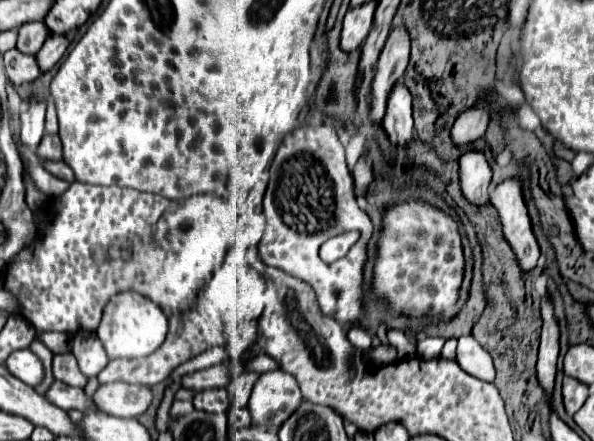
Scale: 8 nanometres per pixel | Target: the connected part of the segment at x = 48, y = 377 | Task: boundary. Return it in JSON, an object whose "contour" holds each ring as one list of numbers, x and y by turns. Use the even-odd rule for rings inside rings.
{"contour":[[36,340,30,344,30,350,42,360,42,366,44,366,44,380,38,386,34,386,34,390,38,394,42,394,42,390,46,390,46,386,50,386,50,382,54,382,54,376,52,376,52,356,54,354,44,344,40,344]]}

